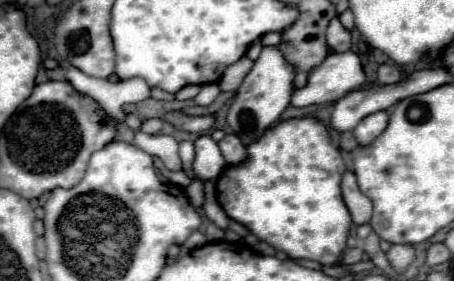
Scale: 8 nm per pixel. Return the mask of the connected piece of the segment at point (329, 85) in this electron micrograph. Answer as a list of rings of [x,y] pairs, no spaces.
[[[343,52],[329,54],[319,66],[307,74],[307,84],[297,88],[291,98],[291,106],[305,108],[313,104],[329,104],[343,98],[347,92],[359,88],[365,82],[359,54]]]

